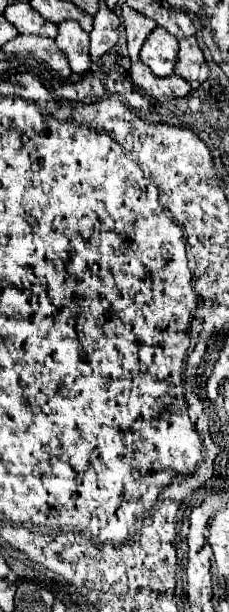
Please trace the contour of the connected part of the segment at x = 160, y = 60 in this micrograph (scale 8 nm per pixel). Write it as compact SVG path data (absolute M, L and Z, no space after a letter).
M156 26L140 50L140 60L156 76L170 76L174 72L174 64L178 62L176 54L178 54L178 40L174 40L174 36L170 36L164 28Z

